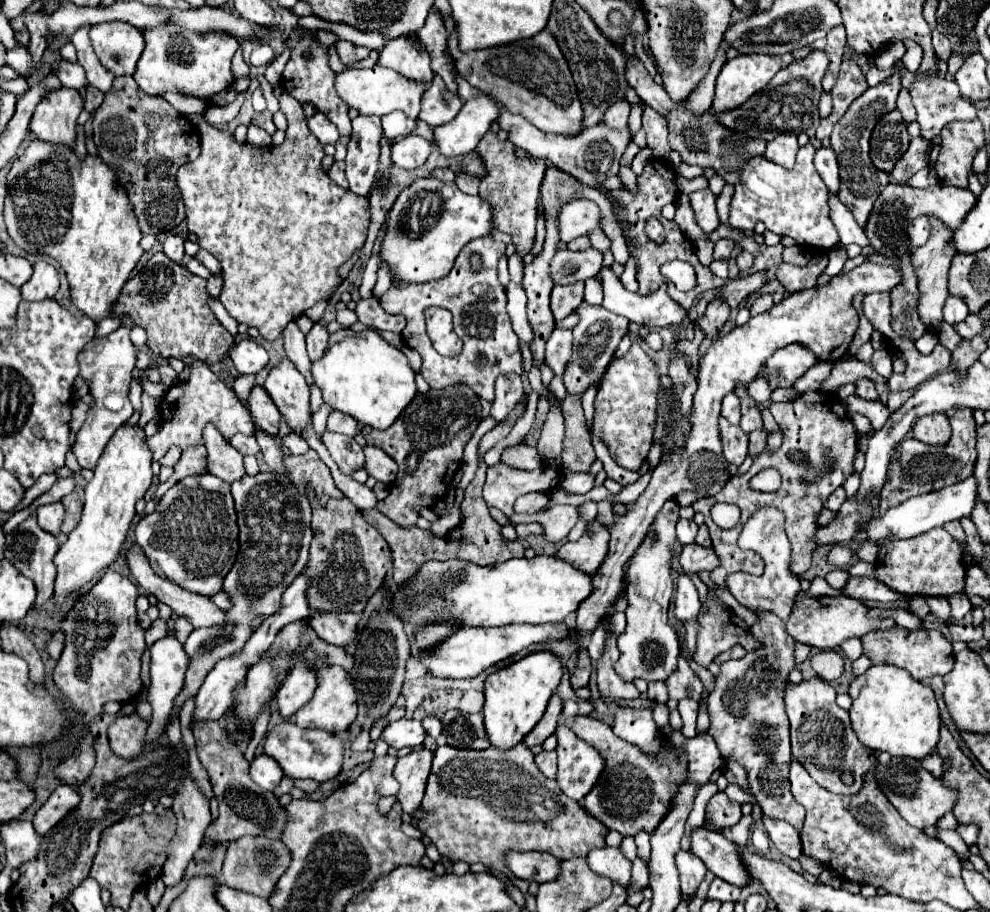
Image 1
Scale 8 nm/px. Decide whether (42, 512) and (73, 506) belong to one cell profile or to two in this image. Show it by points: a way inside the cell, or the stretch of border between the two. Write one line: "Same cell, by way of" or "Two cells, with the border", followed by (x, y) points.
Two cells, with the border (59, 539), (60, 534), (62, 533), (62, 524), (64, 521), (64, 507), (61, 502)

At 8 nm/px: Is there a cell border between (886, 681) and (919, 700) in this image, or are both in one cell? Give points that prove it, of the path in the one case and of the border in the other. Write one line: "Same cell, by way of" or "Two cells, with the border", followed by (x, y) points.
Same cell, by way of (905, 693)

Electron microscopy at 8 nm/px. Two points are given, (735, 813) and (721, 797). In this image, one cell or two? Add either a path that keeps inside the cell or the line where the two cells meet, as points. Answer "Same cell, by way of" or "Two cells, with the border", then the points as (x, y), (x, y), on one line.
Same cell, by way of (727, 807)

